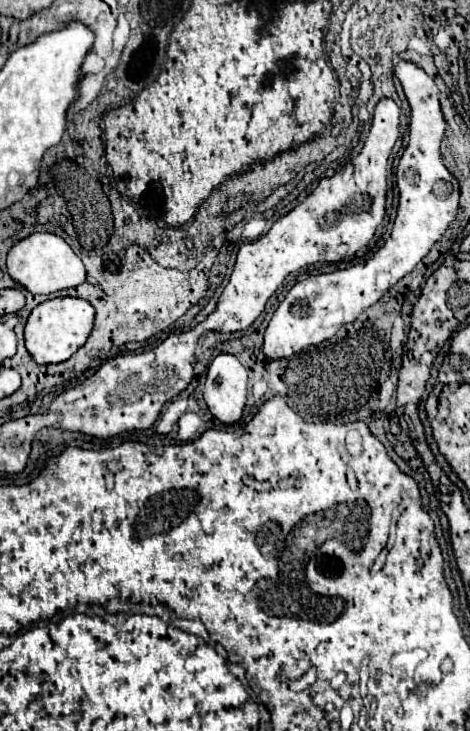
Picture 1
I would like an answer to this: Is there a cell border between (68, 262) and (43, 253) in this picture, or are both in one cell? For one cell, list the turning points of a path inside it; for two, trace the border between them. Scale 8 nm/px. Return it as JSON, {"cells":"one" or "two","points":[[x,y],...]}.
{"cells":"one","points":[[56,261]]}

